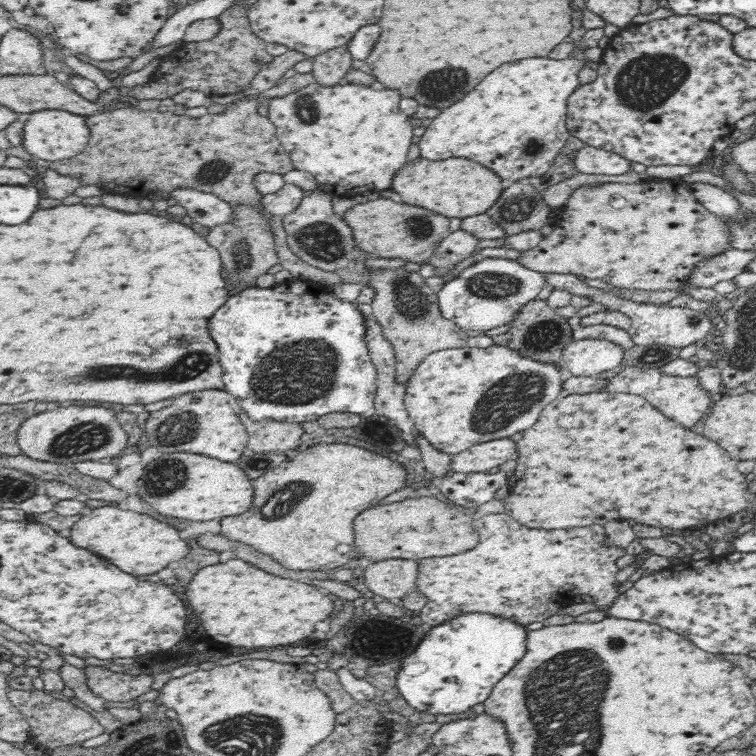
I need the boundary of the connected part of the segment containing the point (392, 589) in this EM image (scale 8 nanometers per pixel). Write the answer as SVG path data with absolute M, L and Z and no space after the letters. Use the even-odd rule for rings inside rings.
M381 560L367 562L363 570L370 592L392 602L414 591L417 560Z

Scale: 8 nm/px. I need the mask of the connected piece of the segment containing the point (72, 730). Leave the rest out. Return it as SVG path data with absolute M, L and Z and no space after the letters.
M10 690L9 699L26 715L29 724L29 734L33 742L43 750L51 751L62 745L83 744L89 738L105 734L104 727L98 723L84 708L78 707L72 701L55 698L52 693L44 690Z

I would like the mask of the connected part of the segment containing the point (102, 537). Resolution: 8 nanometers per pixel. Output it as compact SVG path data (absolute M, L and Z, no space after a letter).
M103 506L82 515L70 529L70 543L84 548L132 576L148 576L166 568L170 562L183 562L188 543L180 539L180 532L172 526L153 520L146 513L122 510L117 506Z

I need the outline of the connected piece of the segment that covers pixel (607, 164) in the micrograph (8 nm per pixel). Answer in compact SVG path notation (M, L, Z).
M585 145L575 152L573 168L584 174L618 176L630 171L630 162L613 152Z

